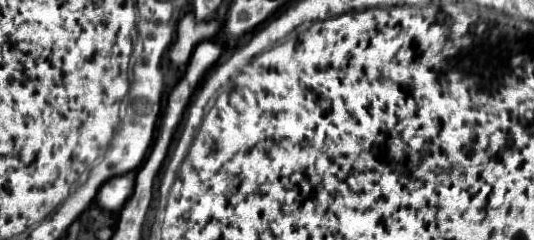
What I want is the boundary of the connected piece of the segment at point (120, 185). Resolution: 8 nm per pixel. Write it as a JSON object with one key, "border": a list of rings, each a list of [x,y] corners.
{"border":[[[127,172],[127,174],[115,176],[115,178],[107,180],[99,188],[99,194],[97,194],[95,202],[97,202],[97,206],[101,210],[107,210],[107,212],[121,210],[123,204],[127,202],[127,198],[131,196],[133,186],[135,186],[135,172]]]}

